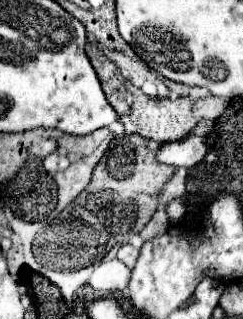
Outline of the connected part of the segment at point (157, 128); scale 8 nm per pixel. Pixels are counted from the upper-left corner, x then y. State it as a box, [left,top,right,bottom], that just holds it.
[86,42,214,142]

